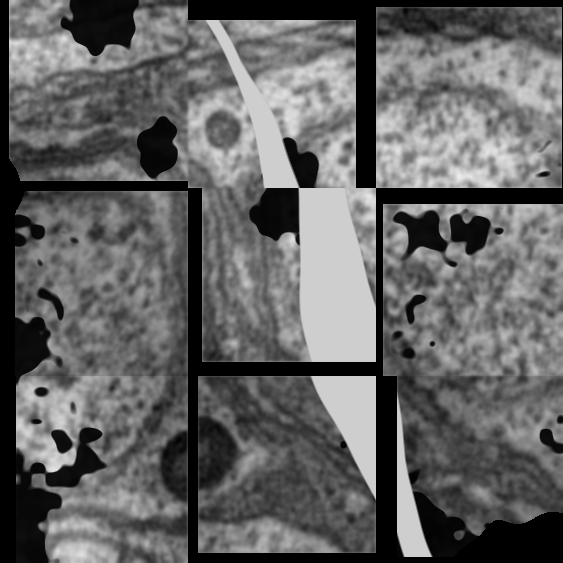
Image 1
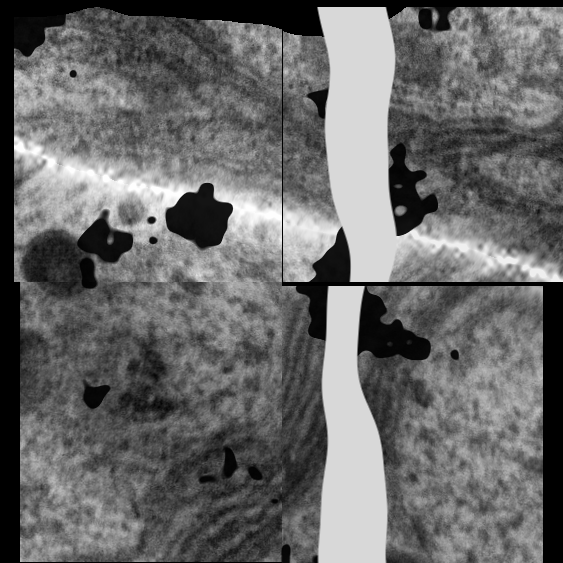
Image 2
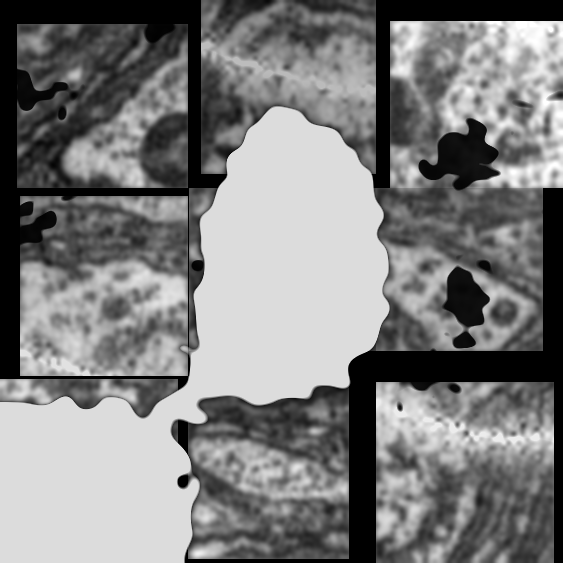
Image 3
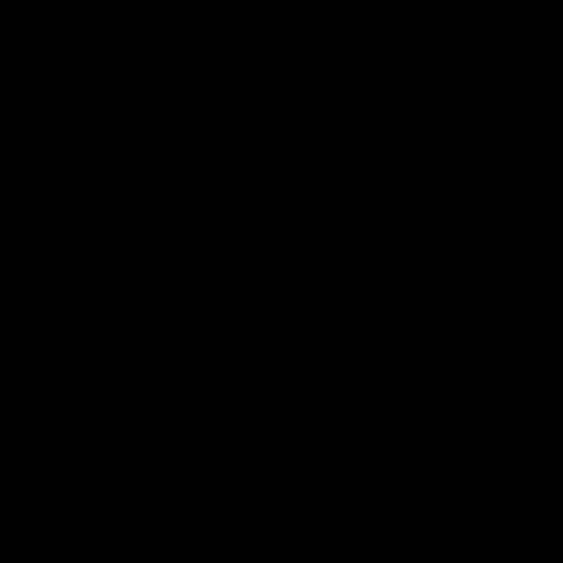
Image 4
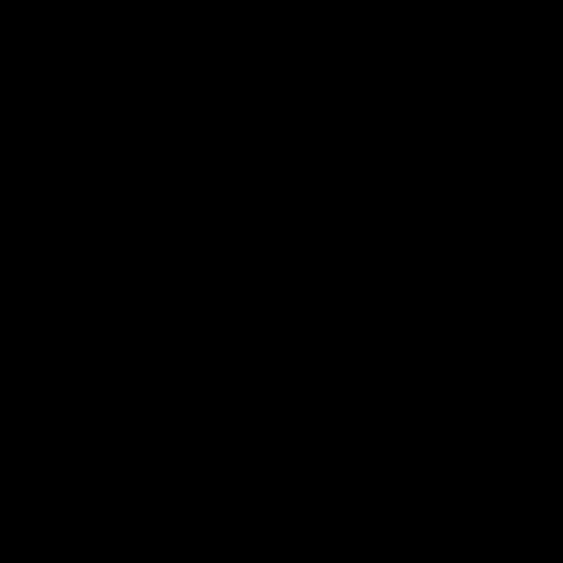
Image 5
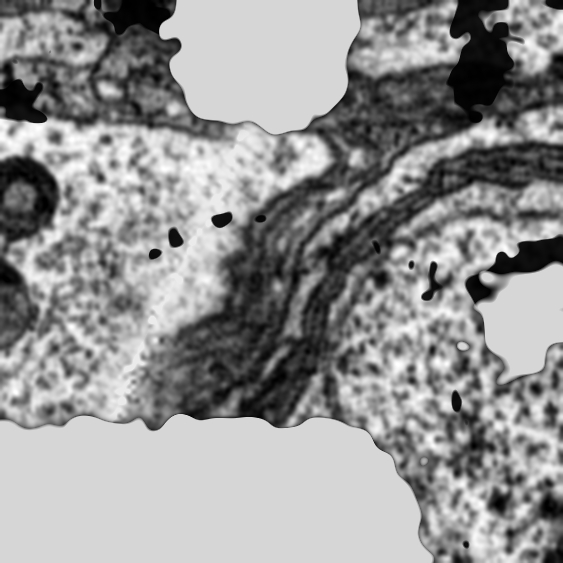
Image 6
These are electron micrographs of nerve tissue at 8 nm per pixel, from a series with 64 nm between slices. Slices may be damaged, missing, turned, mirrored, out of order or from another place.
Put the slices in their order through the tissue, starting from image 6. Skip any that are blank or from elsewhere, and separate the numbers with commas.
6, 2, 3, 1

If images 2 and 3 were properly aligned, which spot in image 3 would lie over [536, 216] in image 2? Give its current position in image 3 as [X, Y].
[258, 508]

